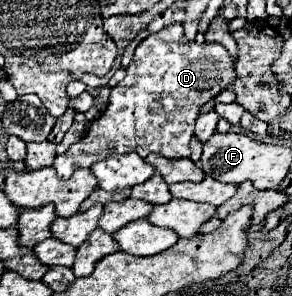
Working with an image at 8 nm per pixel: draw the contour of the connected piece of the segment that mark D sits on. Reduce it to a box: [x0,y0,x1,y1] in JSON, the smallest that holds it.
[53,24,233,180]

